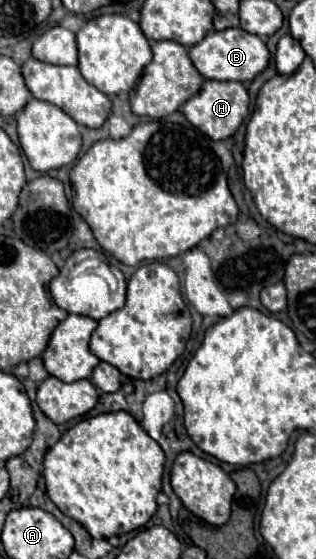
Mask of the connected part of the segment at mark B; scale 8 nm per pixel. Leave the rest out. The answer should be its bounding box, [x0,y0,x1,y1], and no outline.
[189,28,269,82]

